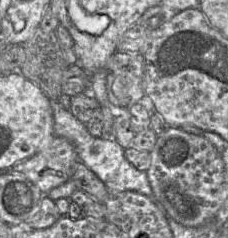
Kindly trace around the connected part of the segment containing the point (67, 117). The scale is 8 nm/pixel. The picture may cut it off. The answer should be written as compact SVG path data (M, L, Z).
M50 98L49 101L53 112L55 135L68 139L74 145L78 160L102 180L109 193L130 190L153 197L146 171L138 170L126 159L122 146L115 140L92 136L86 129L85 124L79 121L68 109L64 108L62 104Z

